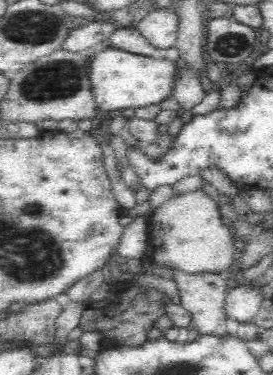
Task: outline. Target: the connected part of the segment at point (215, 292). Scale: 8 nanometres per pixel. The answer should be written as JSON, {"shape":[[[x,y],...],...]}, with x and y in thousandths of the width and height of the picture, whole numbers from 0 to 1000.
{"shape":[[[641,720],[637,744],[652,760],[659,808],[711,837],[700,867],[747,893],[850,901],[832,851],[810,829],[817,787],[835,773],[828,749],[780,728],[689,733]]]}

